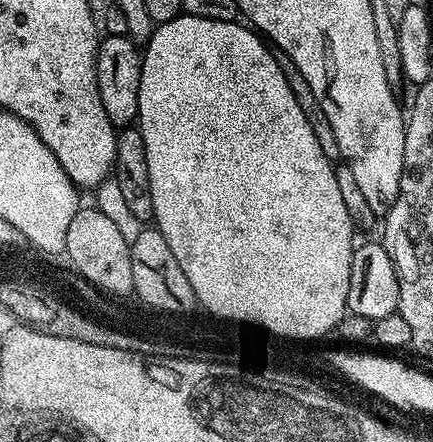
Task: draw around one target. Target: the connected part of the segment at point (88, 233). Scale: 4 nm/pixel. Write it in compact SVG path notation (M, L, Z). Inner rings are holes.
M95 206L79 207L78 212L72 218L68 226L68 238L66 239L65 259L74 263L73 269L78 274L90 276L91 280L97 280L98 284L113 289L117 298L130 296L134 290L132 282L132 258L130 257L130 244L124 240L115 223Z

